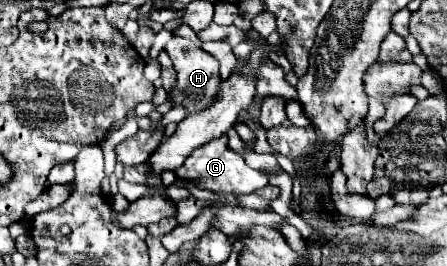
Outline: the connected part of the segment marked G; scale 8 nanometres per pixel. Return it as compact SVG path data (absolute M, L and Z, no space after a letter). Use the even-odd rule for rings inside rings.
M217 138L217 142L207 142L205 146L193 150L193 154L185 160L183 166L179 166L175 170L177 178L183 180L193 180L199 184L199 188L209 188L213 192L219 194L235 194L235 196L243 196L243 194L253 194L257 192L259 184L255 184L255 178L261 176L259 172L255 172L253 168L249 168L243 160L241 154L233 152L227 144L227 138Z

